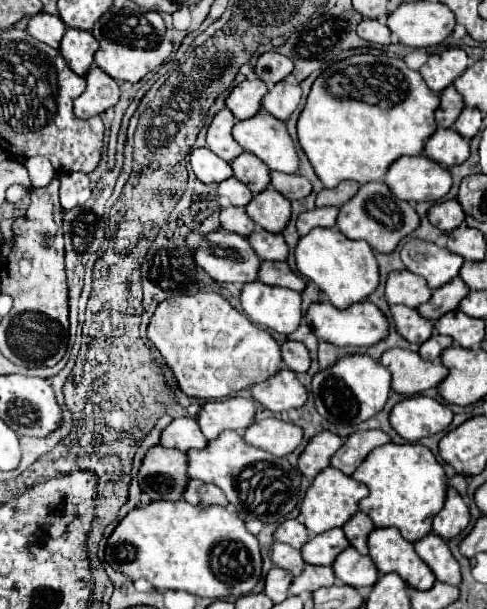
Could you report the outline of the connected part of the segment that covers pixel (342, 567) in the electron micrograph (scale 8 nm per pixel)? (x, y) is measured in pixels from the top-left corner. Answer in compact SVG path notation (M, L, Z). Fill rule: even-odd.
M349 546L337 556L333 570L339 582L353 588L371 588L377 582L377 568L373 560L359 554L353 546Z

